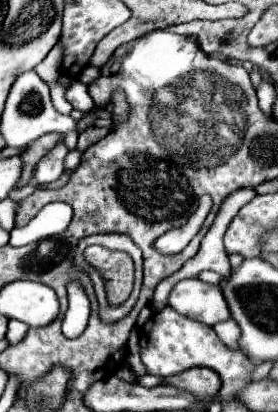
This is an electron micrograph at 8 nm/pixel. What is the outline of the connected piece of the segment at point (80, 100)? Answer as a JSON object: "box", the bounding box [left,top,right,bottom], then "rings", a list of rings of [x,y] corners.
{"box":[66,80,94,112],"rings":[[[74,80],[72,86],[66,90],[66,100],[80,112],[90,112],[94,108],[94,102],[86,90],[86,84]]]}

